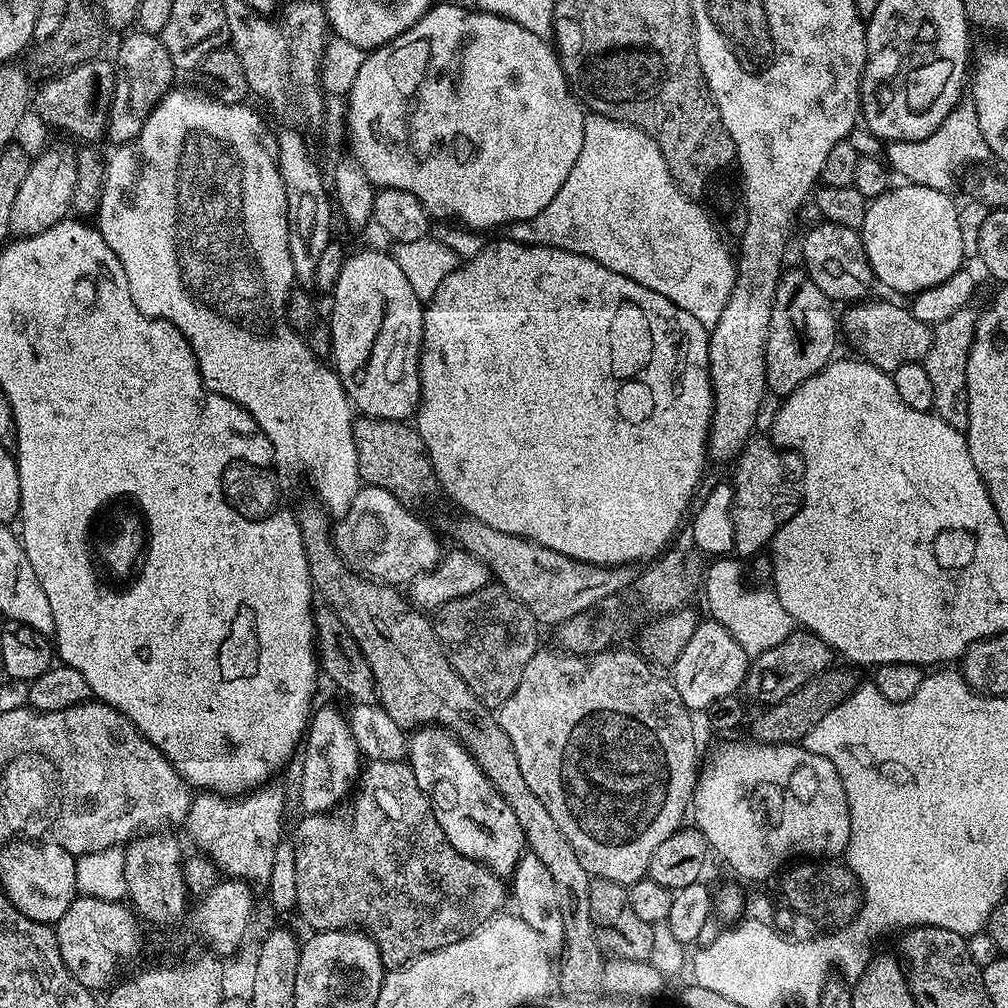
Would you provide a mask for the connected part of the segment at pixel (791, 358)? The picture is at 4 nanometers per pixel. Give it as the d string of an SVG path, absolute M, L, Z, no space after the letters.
M803 267L790 268L776 283L768 341L764 347L768 392L776 398L789 396L802 386L802 382L814 378L814 374L831 364L834 359L832 351L836 348L836 332L838 336L838 316L832 313L833 301L822 294L818 286L814 286Z

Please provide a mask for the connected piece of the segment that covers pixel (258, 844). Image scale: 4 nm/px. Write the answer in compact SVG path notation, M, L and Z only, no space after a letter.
M265 783L243 794L197 791L193 795L192 805L182 825L183 831L188 831L189 838L196 843L193 845L205 856L209 856L225 877L247 880L256 890L267 889L270 870L274 870L274 850L282 842L280 826L284 820L284 792L272 783Z

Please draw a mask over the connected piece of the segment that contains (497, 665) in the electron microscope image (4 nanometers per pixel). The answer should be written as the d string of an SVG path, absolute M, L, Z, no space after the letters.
M489 582L484 588L475 590L472 594L466 594L462 598L454 598L453 601L446 602L440 606L431 617L434 626L434 634L438 634L438 642L450 662L450 666L474 690L474 694L486 707L493 710L499 709L500 705L514 694L518 682L522 678L522 670L526 670L526 662L534 658L541 643L540 636L536 633L538 621L514 594L510 594L504 587L495 582Z

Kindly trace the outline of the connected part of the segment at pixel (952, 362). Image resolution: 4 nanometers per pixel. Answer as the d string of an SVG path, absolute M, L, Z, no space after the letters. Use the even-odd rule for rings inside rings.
M971 307L958 309L940 324L935 325L930 350L922 361L926 374L930 374L930 383L934 385L934 411L954 430L968 431L968 391L966 390L966 362L972 349L972 339L976 333L975 311Z

